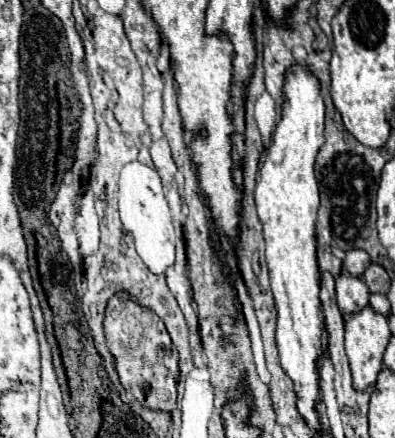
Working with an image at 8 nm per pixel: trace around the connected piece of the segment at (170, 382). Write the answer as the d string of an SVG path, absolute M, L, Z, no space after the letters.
M116 291L106 305L104 337L108 351L114 357L114 367L122 387L126 391L132 391L134 399L144 407L152 411L172 413L176 409L178 397L176 387L180 379L180 357L178 349L172 345L164 321L148 307L142 307L138 301L130 299L126 291Z

